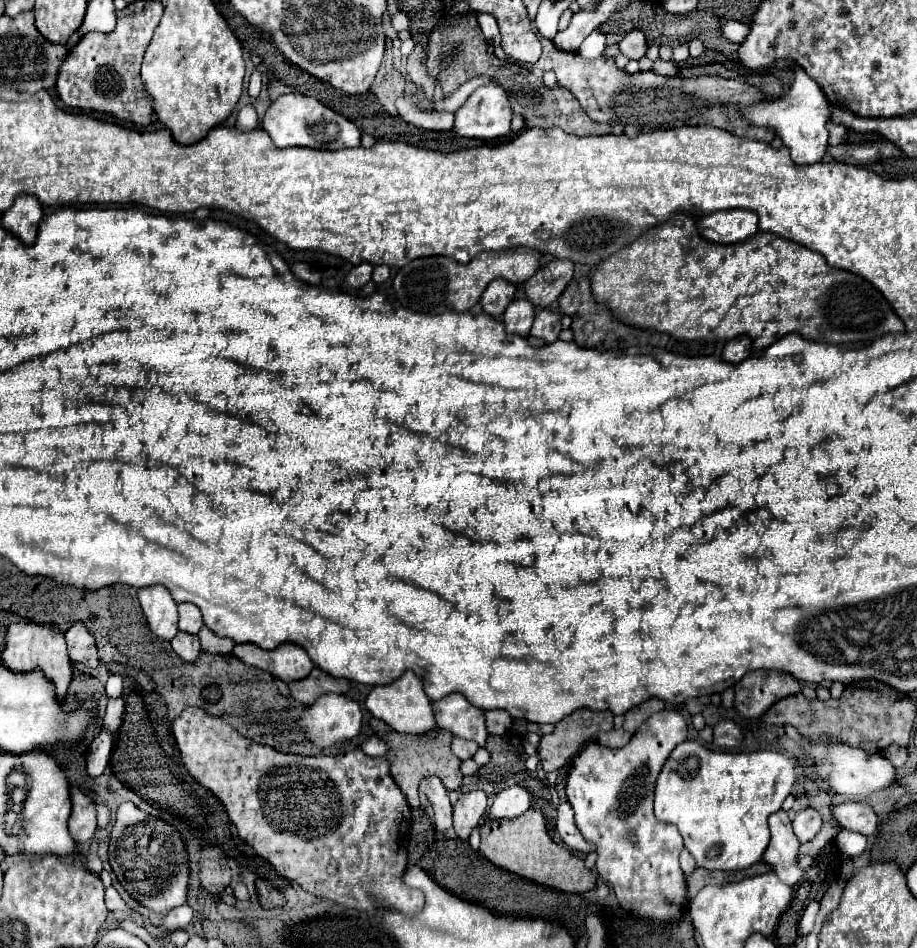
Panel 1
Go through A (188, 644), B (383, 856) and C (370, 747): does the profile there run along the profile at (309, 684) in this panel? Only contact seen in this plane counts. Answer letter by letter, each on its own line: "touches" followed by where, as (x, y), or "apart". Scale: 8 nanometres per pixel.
A: apart
B: apart
C: apart

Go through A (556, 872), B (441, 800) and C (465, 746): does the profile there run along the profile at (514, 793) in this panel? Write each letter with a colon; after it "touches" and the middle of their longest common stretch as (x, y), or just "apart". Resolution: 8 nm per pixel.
A: touches (507, 818)
B: apart
C: apart

